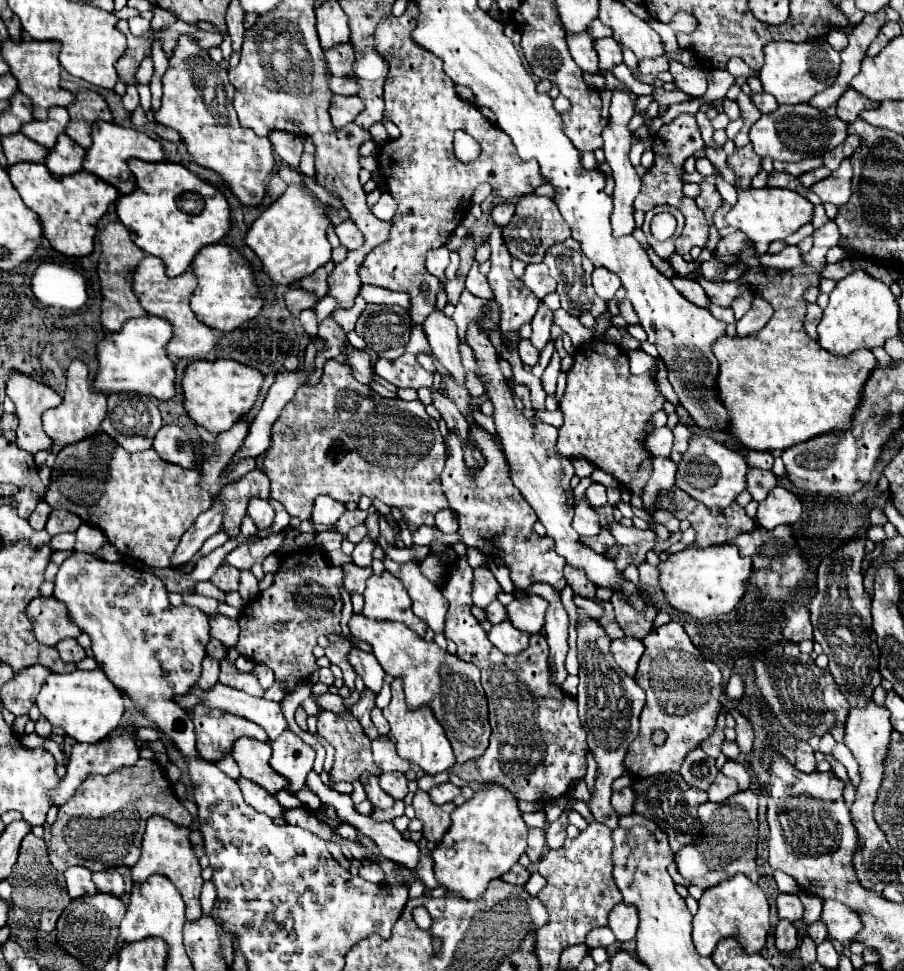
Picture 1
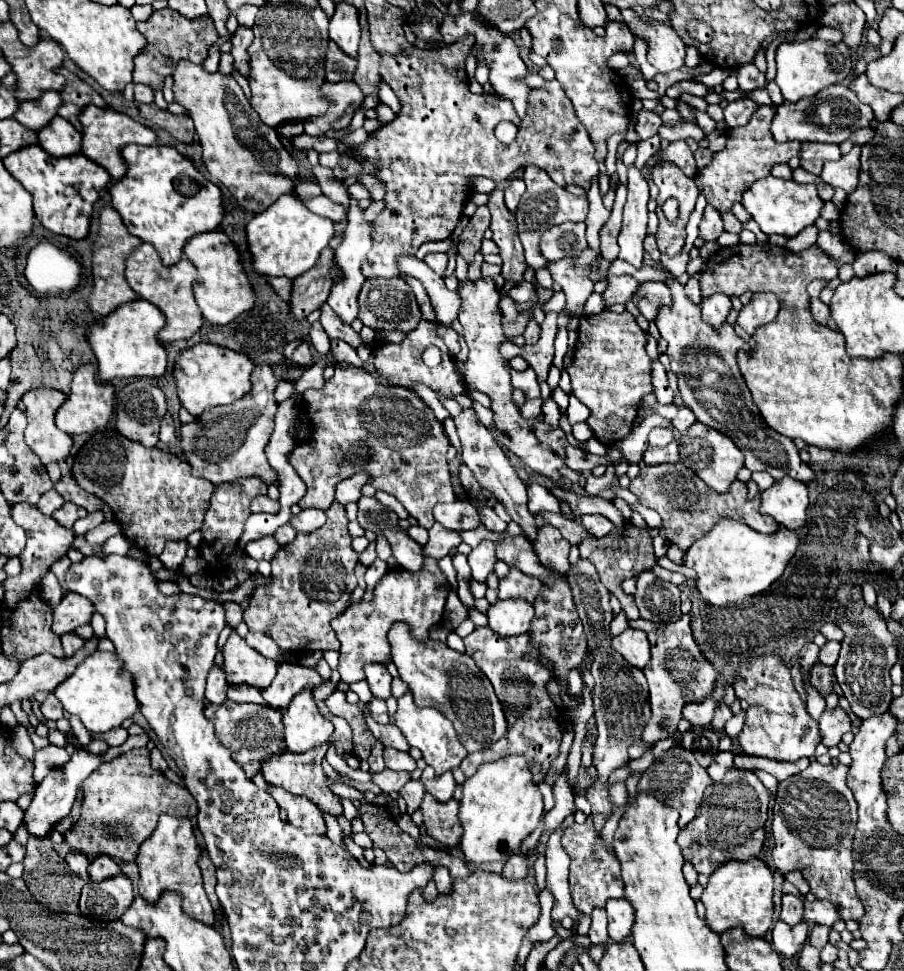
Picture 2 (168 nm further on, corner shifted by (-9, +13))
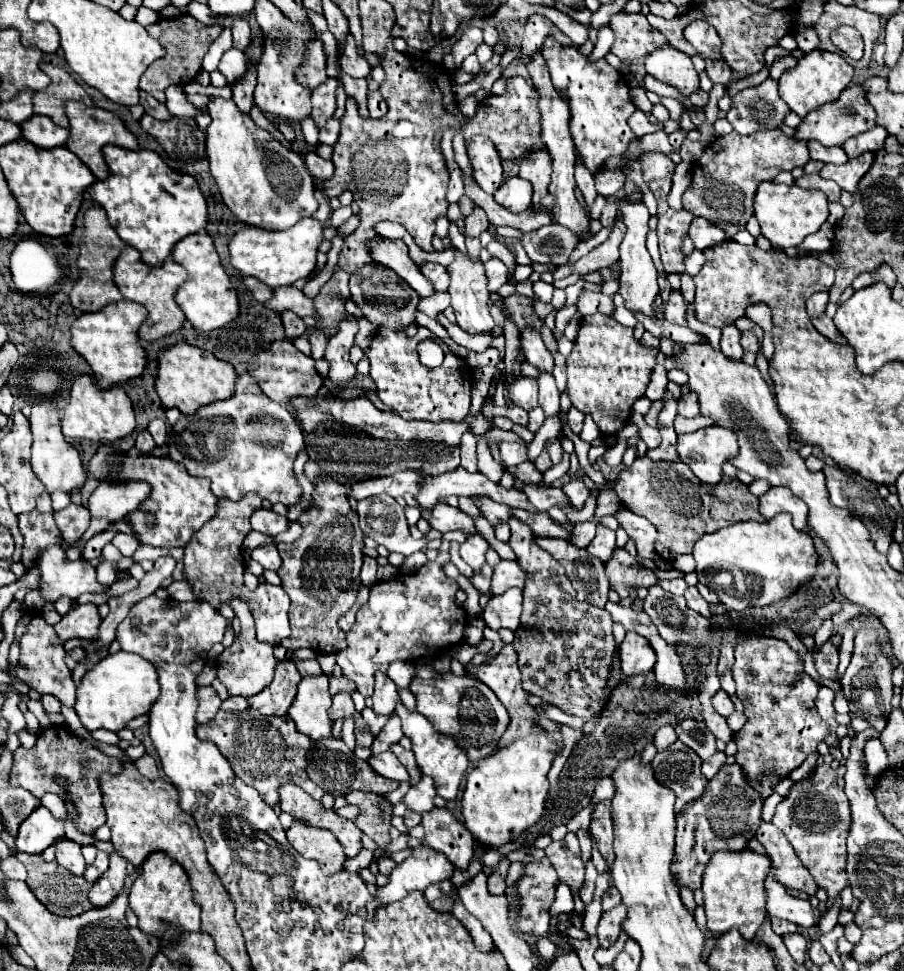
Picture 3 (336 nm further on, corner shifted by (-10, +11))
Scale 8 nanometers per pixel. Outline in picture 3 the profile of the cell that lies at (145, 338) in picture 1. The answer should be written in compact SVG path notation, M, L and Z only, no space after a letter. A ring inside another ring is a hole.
M121 299L117 303L109 303L107 307L95 313L81 313L69 327L71 331L71 347L91 365L95 373L95 383L101 389L119 385L123 381L135 379L143 373L147 365L145 349L139 345L137 329L145 321L147 311L143 305Z

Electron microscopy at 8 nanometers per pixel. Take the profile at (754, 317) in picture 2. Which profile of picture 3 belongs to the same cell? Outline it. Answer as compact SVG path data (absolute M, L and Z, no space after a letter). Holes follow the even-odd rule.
M743 331L743 335L741 335L741 347L743 347L743 351L757 353L759 341L757 341L757 337L755 337L753 331Z

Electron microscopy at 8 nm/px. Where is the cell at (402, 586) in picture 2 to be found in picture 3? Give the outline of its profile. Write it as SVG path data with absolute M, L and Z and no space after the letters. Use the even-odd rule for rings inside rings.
M443 553L437 561L427 561L417 573L397 575L371 587L369 601L357 611L357 621L347 633L347 649L337 653L337 665L343 669L343 675L357 685L363 697L373 695L375 673L387 673L391 661L427 659L439 649L461 645L467 613L455 603L459 585L445 575L443 565L447 561L449 555Z

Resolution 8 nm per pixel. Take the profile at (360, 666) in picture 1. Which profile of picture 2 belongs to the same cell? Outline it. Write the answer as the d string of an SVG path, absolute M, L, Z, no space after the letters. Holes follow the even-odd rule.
M366 665L364 667L364 673L366 673L366 681L370 685L370 691L374 697L380 697L380 699L388 699L392 693L390 693L390 683L392 683L392 675L388 673L386 665Z

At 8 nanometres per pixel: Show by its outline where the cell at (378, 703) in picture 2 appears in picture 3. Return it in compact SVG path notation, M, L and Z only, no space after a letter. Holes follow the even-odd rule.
M365 709L363 713L363 719L365 719L365 723L367 723L367 727L369 727L369 731L371 731L371 735L375 737L375 735L379 735L379 731L383 729L383 725L387 723L387 719L389 717L381 717L381 715L375 715L373 713L373 709Z

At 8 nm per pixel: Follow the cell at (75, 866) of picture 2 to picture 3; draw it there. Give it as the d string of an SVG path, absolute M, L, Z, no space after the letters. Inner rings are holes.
M59 839L55 843L55 859L61 867L69 869L73 875L83 875L85 871L85 859L81 855L81 845L69 841L69 839Z

